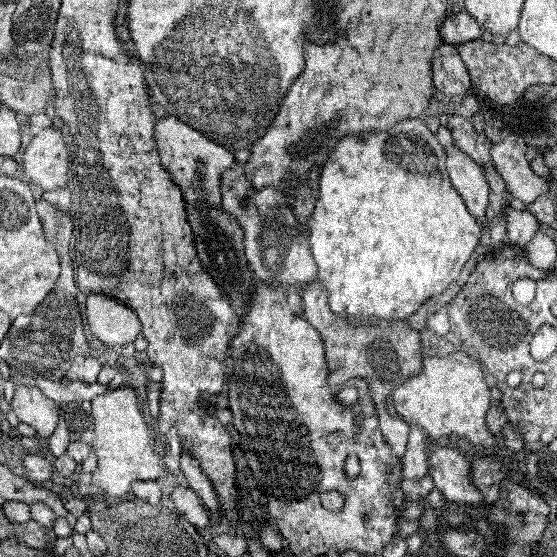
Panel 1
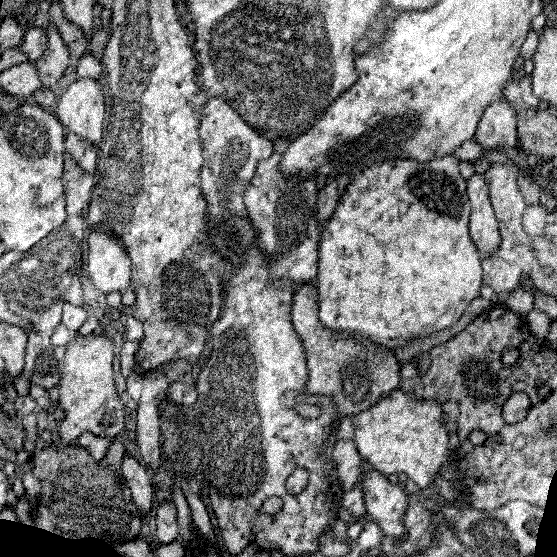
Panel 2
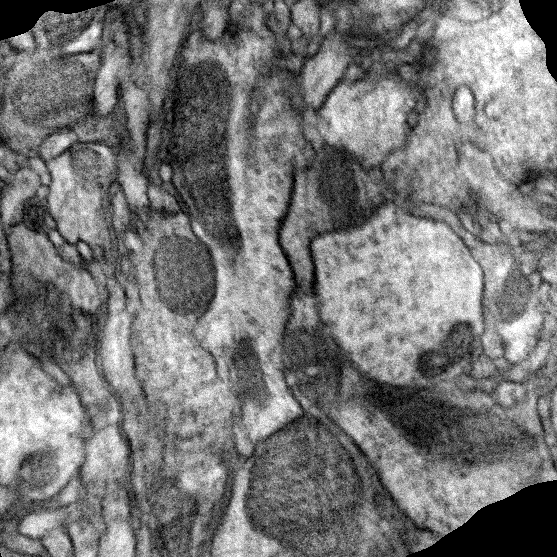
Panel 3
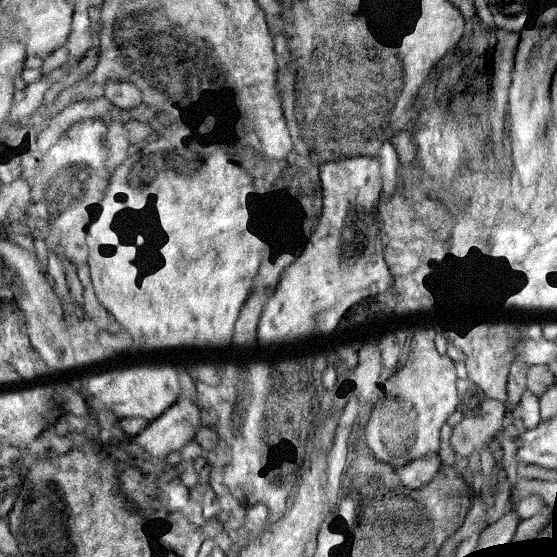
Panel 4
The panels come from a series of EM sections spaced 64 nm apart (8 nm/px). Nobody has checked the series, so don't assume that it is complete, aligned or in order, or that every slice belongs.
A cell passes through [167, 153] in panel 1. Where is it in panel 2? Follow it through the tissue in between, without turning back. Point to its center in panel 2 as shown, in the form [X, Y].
[231, 150]

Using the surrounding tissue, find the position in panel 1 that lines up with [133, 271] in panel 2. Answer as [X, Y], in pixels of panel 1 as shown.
[136, 310]

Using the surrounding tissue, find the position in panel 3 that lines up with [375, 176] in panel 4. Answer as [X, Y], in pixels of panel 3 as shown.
[250, 424]

